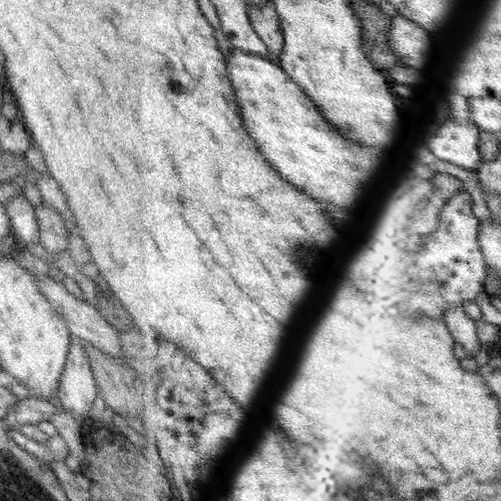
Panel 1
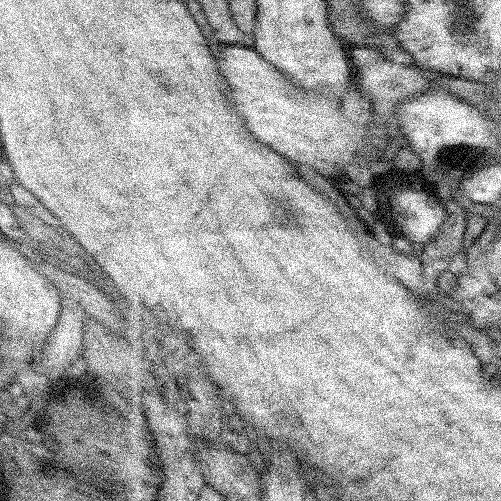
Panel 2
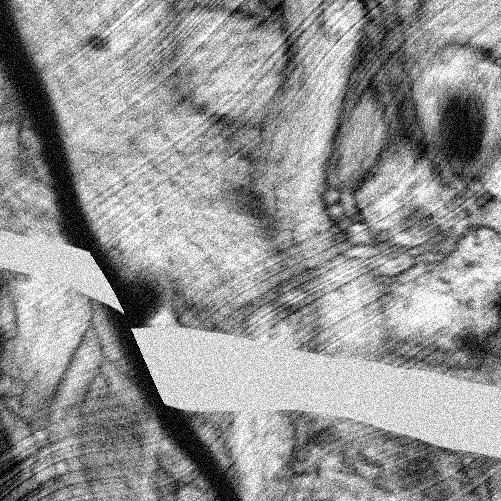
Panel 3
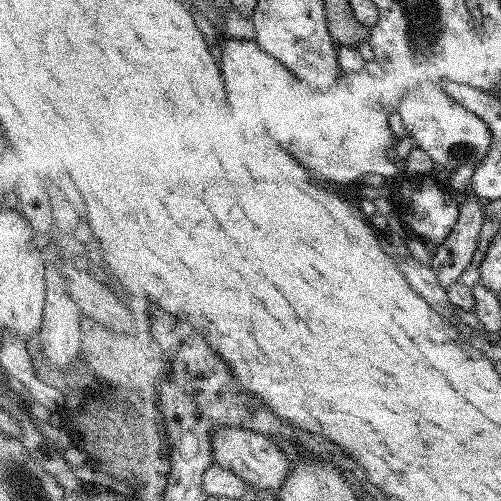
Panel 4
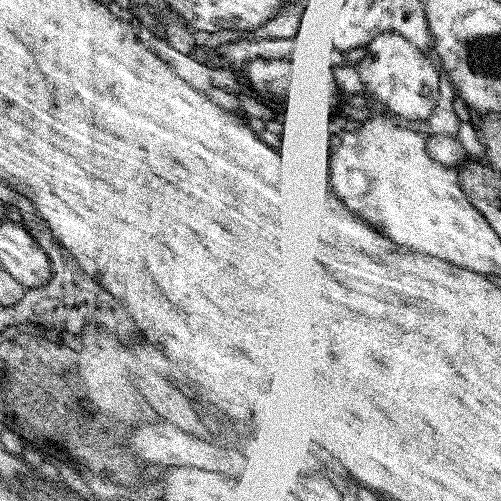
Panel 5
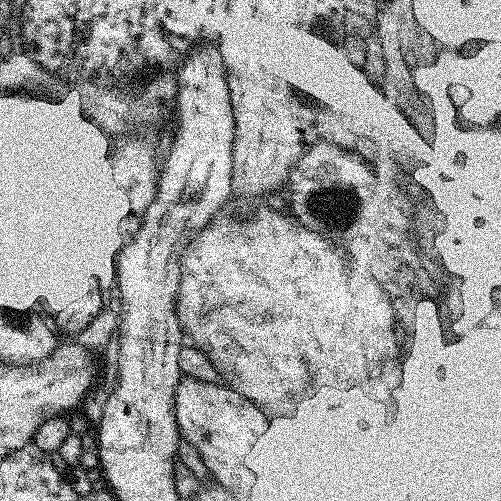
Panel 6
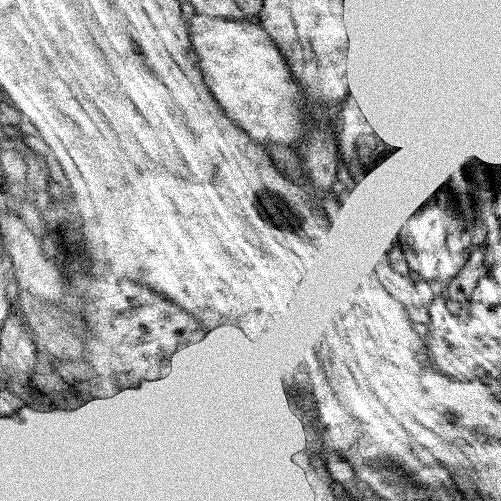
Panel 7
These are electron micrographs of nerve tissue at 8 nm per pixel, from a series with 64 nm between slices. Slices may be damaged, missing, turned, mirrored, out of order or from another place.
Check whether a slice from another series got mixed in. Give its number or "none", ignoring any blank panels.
none

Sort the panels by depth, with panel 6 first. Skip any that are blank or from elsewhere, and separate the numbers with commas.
6, 3, 7, 1, 2, 4, 5

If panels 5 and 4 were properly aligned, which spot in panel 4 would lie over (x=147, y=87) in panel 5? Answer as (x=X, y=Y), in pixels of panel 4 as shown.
(x=420, y=331)

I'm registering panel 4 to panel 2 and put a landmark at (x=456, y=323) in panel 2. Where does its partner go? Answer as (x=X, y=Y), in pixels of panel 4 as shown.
(x=471, y=336)

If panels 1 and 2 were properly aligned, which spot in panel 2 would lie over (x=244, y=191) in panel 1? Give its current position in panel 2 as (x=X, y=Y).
(x=229, y=160)

